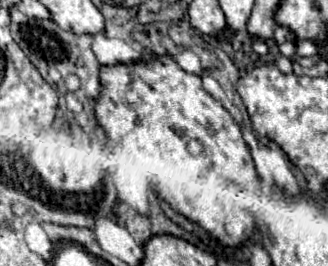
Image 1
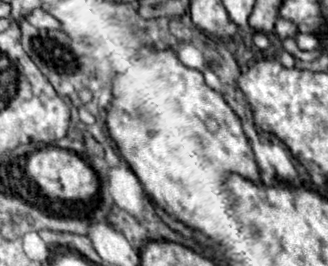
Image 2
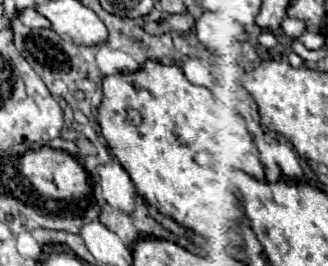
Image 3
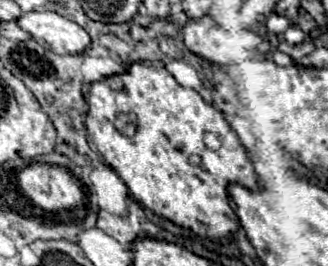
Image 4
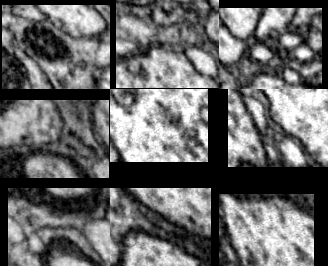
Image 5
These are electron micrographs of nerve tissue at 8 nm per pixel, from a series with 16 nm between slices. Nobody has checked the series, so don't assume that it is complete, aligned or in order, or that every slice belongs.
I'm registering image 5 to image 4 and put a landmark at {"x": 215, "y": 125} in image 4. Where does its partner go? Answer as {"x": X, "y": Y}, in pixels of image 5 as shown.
{"x": 232, "y": 106}

